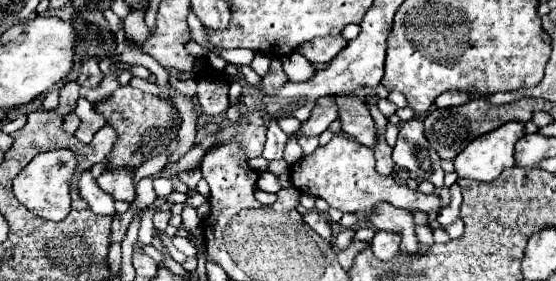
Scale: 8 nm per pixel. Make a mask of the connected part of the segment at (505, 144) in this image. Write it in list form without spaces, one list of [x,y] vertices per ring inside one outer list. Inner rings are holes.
[[[509,121],[497,127],[493,133],[485,137],[477,137],[471,141],[457,157],[455,157],[455,173],[465,179],[475,181],[493,181],[501,175],[501,171],[515,165],[513,147],[517,139],[523,135],[523,123]]]

